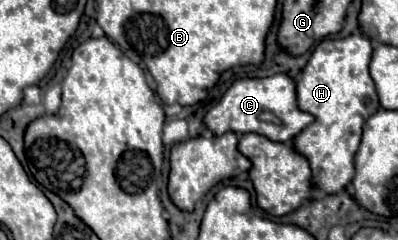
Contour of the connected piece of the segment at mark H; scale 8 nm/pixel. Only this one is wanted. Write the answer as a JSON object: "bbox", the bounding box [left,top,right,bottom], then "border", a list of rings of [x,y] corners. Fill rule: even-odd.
{"bbox":[292,35,380,195],"border":[[[350,35],[344,39],[324,39],[314,53],[310,55],[306,67],[302,69],[300,79],[296,81],[296,95],[298,95],[298,107],[310,115],[314,115],[314,123],[310,123],[304,131],[300,131],[292,139],[292,147],[296,153],[304,155],[312,169],[312,183],[328,193],[334,195],[342,191],[354,177],[354,155],[358,151],[360,139],[362,139],[362,125],[364,121],[380,109],[374,81],[368,73],[368,63],[372,57],[372,45],[368,37],[364,35]]]}

